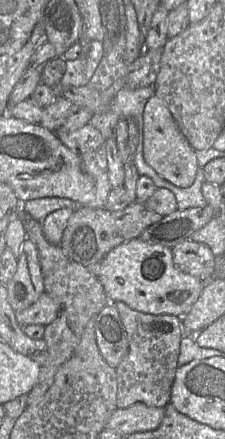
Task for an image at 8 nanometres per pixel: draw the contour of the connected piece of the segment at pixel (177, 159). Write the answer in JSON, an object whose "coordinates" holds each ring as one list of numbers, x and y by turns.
{"coordinates":[[152,96,144,110,144,155,146,162,161,176,180,188,190,187,199,164,195,149,190,145,165,102]]}

